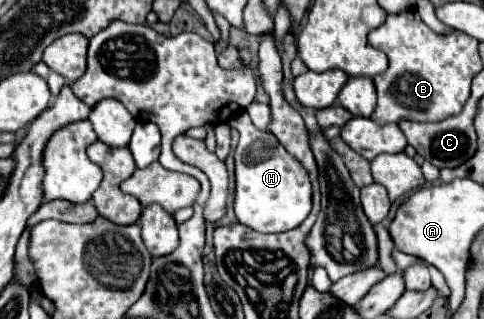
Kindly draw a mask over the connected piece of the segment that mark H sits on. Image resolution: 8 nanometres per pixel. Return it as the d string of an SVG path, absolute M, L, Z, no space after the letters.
M245 111L233 115L229 125L241 133L241 139L235 149L235 201L233 211L241 225L259 231L259 233L283 233L295 229L305 221L311 211L311 181L303 165L275 139L273 133L257 129Z

